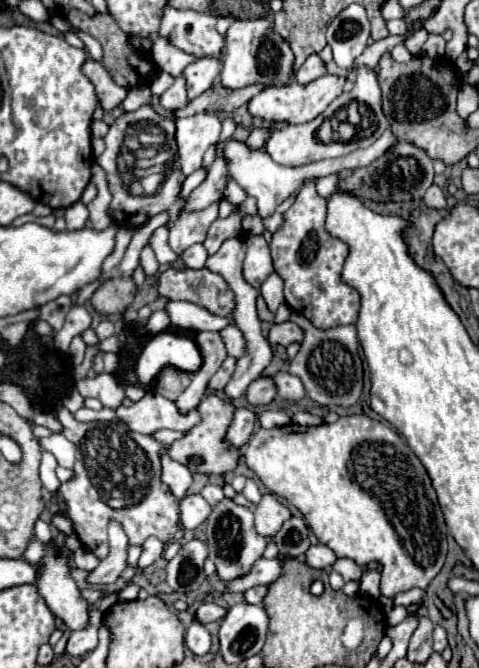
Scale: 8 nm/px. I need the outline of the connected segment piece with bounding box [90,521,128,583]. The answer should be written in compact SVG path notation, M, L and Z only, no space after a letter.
M112 521L108 525L108 539L110 539L110 553L100 565L90 573L90 583L114 583L120 573L128 567L128 537L120 523Z

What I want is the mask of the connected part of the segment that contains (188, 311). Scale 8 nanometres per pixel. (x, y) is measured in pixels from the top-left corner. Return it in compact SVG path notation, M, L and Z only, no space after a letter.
M170 301L166 305L166 311L172 319L172 325L180 329L192 329L192 331L220 331L230 325L228 317L220 317L216 313L210 313L208 309L186 303L186 301Z

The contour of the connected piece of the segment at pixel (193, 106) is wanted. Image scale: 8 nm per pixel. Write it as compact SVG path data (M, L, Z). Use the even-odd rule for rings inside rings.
M216 81L204 95L192 99L186 107L172 111L172 117L186 117L202 111L212 111L212 113L230 113L238 109L240 105L248 103L254 95L258 95L264 87L262 85L248 85L244 89L228 89L220 81Z

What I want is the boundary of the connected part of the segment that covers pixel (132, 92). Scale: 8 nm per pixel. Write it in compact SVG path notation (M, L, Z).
M130 87L126 99L122 101L120 107L128 113L128 111L136 111L138 107L148 105L148 103L150 103L150 89L148 87Z

